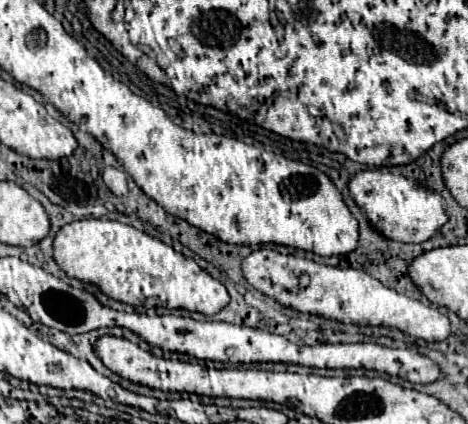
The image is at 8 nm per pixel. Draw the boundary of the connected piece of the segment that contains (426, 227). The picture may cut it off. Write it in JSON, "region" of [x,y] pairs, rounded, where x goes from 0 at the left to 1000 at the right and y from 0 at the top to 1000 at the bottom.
{"region":[[[774,401],[761,406],[744,429],[748,462],[786,509],[791,528],[833,566],[846,571],[906,571],[923,561],[953,524],[957,509],[944,486],[944,462],[932,448],[919,448],[885,425],[863,415],[812,401]]]}

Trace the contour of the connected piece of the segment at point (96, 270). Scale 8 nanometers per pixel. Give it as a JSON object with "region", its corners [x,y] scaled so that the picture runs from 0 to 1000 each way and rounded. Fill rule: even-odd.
{"region":[[[184,514],[132,533],[115,561],[115,613],[145,656],[201,670],[231,703],[278,722],[321,726],[329,705],[329,724],[462,741],[491,712],[479,670],[457,660],[415,613],[393,608],[368,580],[355,580],[286,533],[222,514]]]}

